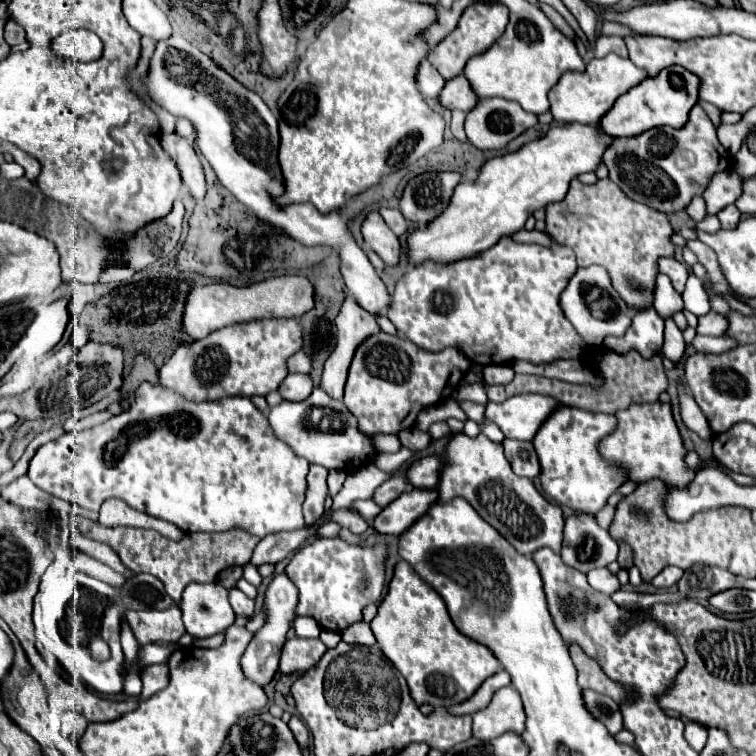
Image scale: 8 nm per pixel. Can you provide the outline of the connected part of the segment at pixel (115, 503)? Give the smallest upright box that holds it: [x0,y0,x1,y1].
[99,498,183,540]

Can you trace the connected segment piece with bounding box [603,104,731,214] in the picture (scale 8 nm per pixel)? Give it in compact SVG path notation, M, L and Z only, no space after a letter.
M699 104L691 110L689 120L687 120L687 124L683 128L657 126L657 128L641 132L639 136L617 138L613 142L613 146L607 148L607 152L603 156L603 162L609 168L609 178L631 200L639 200L641 204L647 204L649 208L665 212L665 214L685 210L695 196L701 196L705 192L705 188L707 188L713 174L731 168L729 154L727 154L727 150L721 146L721 142L717 138L717 128L713 126L713 122L709 120L709 116L705 114L705 110Z

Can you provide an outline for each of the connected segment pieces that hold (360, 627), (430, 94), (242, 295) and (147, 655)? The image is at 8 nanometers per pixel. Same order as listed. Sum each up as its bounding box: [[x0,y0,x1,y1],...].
[[341,622,375,646],[417,60,445,98],[183,274,315,340],[139,644,177,668]]

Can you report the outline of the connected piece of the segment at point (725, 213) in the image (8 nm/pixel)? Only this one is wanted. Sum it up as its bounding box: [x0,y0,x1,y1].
[717,206,741,228]

